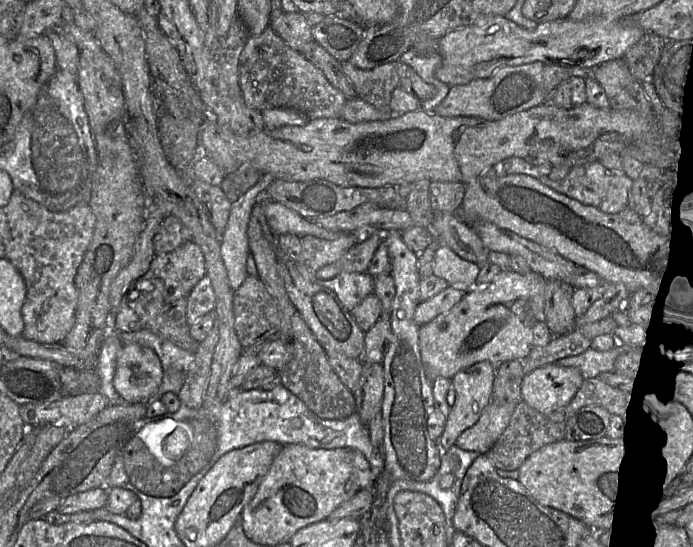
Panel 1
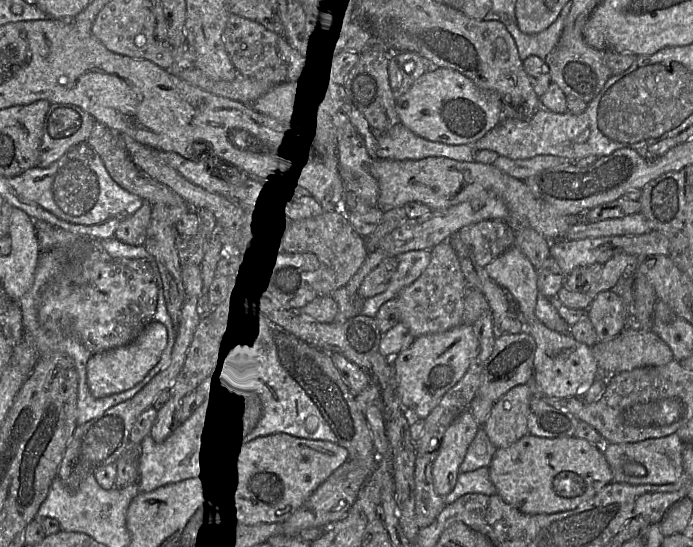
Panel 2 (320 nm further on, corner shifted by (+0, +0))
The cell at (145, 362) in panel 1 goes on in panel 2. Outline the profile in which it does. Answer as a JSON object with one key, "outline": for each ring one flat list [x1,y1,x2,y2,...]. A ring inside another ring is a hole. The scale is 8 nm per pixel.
{"outline":[[153,321,132,343,92,354,87,363,87,384,91,394,96,398,102,398,126,391,135,386,159,362,167,345,167,338,165,325]]}

